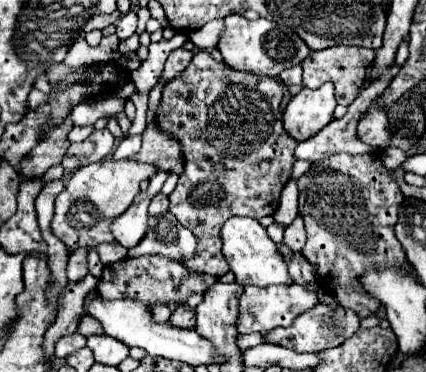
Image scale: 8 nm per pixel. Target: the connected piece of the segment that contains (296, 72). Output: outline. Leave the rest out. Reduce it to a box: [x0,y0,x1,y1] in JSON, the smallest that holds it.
[280,65,302,85]

